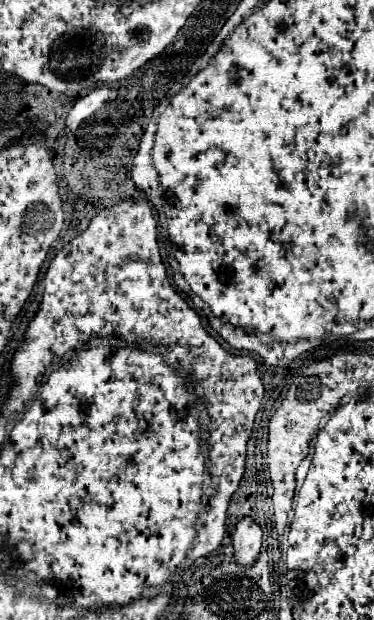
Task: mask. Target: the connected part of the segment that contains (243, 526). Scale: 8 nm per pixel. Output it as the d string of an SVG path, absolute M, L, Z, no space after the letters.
M252 517L242 519L236 525L232 545L234 545L234 561L240 567L252 567L258 559L260 553L260 543L262 543L262 529Z

